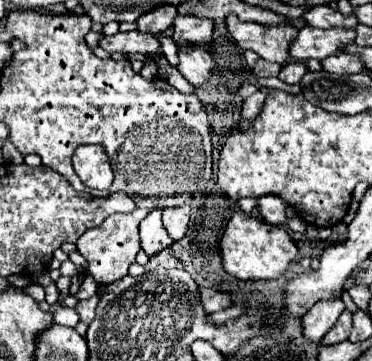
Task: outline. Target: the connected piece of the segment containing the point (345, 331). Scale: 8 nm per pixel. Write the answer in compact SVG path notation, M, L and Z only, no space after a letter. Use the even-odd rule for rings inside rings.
M342 311L342 315L338 317L334 329L330 329L326 333L326 337L322 339L322 345L332 345L332 343L340 343L340 341L348 339L350 327L352 327L352 313L350 311Z

